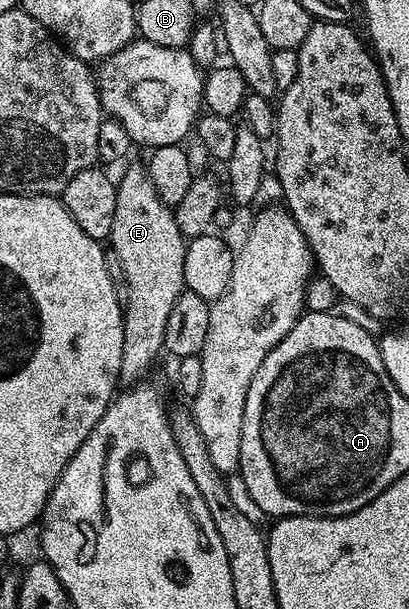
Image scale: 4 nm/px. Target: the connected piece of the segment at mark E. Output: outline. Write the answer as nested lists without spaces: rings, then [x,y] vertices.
[[[144,164],[124,166],[125,174],[117,181],[115,223],[111,223],[108,244],[123,263],[127,275],[127,299],[123,302],[123,359],[120,384],[132,387],[144,382],[157,356],[165,347],[167,318],[175,299],[186,288],[184,255],[187,238],[179,231],[173,209],[164,205],[149,178]]]

